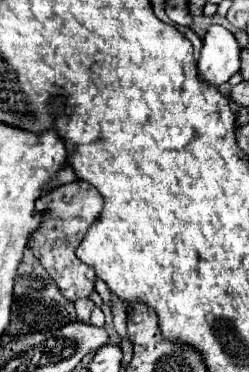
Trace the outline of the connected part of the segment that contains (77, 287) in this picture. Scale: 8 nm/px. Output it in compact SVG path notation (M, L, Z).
M84 180L58 186L36 202L36 210L46 210L46 214L40 228L30 236L30 250L38 256L46 272L56 280L60 294L72 302L80 298L90 298L90 294L94 292L94 272L78 260L76 248L80 246L80 240L84 240L88 228L100 218L102 208L104 198L92 184Z

